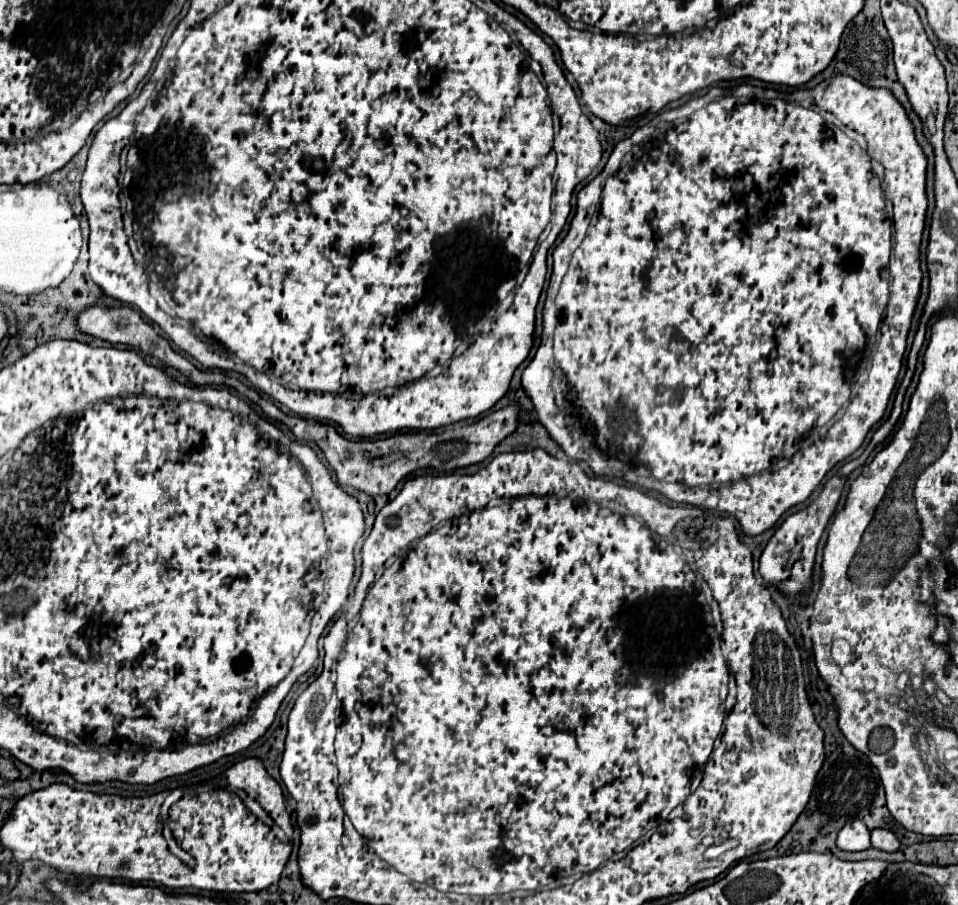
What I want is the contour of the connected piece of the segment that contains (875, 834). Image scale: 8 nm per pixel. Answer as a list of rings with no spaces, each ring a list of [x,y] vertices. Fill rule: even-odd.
[[[881,828],[871,832],[871,844],[873,844],[873,848],[885,850],[885,852],[897,852],[901,848],[895,834],[891,830],[881,830]]]

